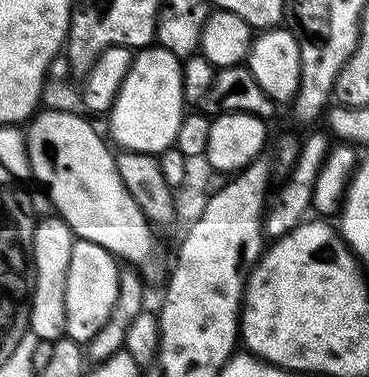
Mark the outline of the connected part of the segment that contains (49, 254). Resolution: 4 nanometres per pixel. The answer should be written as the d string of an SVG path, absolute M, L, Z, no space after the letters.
M57 214L43 216L35 223L34 241L34 289L30 295L30 327L28 331L36 336L39 342L55 342L64 336L66 330L66 315L64 314L64 290L68 282L68 262L72 262L72 246L76 232L67 221Z

